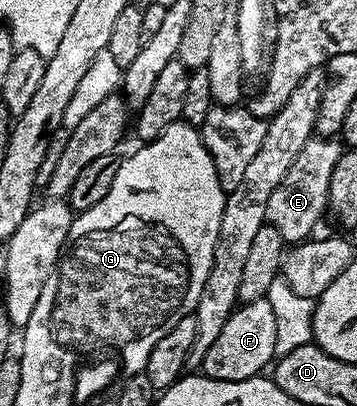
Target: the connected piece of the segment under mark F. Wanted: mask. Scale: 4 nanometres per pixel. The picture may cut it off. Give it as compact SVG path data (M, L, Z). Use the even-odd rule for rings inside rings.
M263 298L249 303L240 303L226 321L226 325L222 325L222 333L218 333L214 345L210 345L199 370L206 377L218 381L252 379L265 370L264 366L267 368L277 358L276 340L277 322L274 319L273 306L270 305L270 301Z

